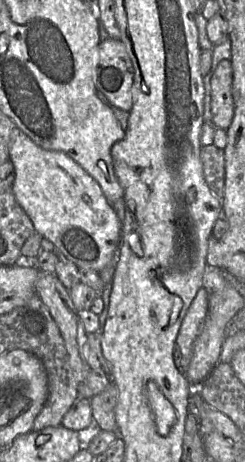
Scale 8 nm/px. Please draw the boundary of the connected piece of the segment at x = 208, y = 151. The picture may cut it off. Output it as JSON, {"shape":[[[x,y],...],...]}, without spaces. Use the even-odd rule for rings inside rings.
{"shape":[[[201,146],[201,161],[205,181],[220,201],[225,196],[224,150],[214,146]]]}

